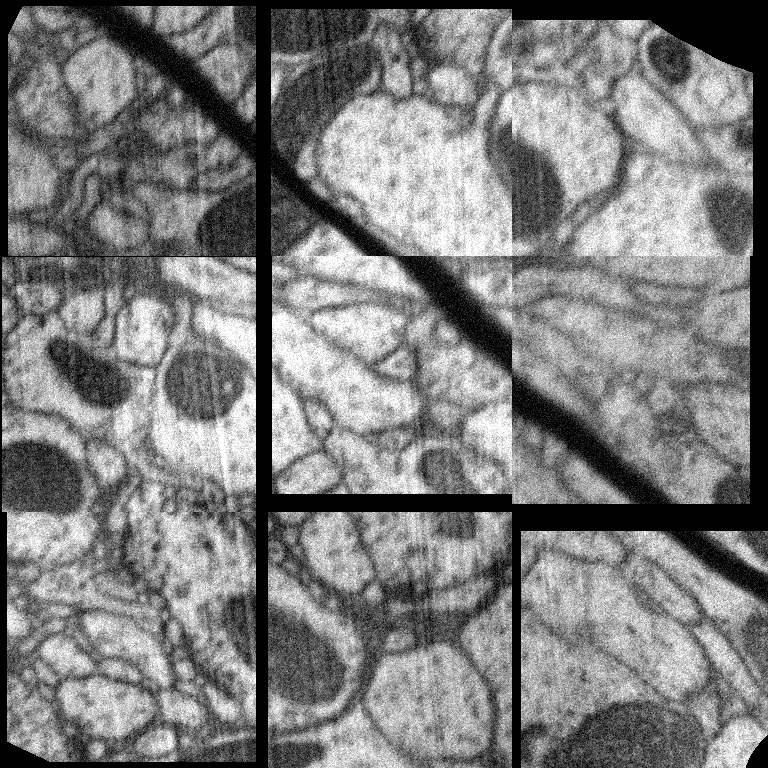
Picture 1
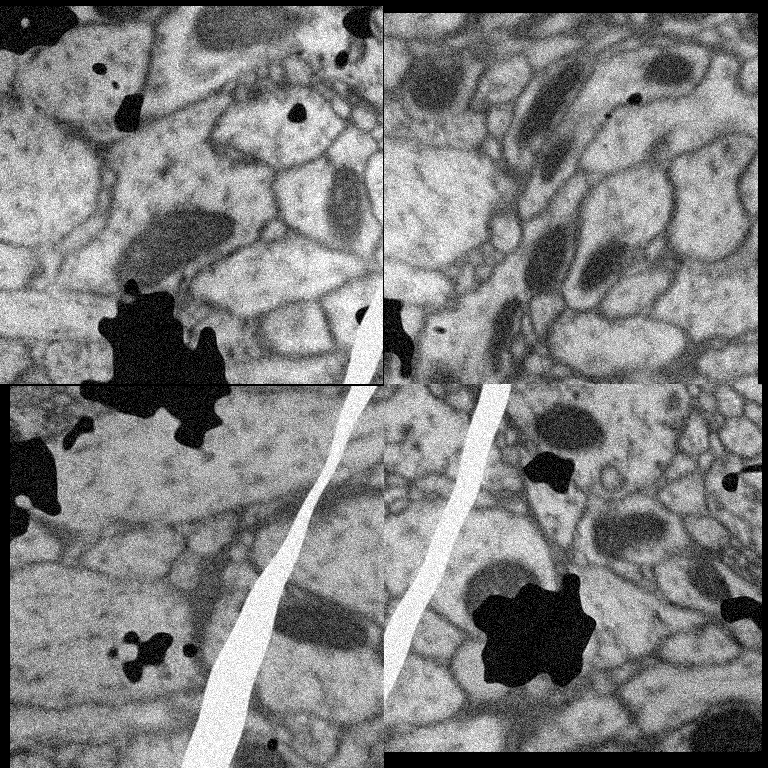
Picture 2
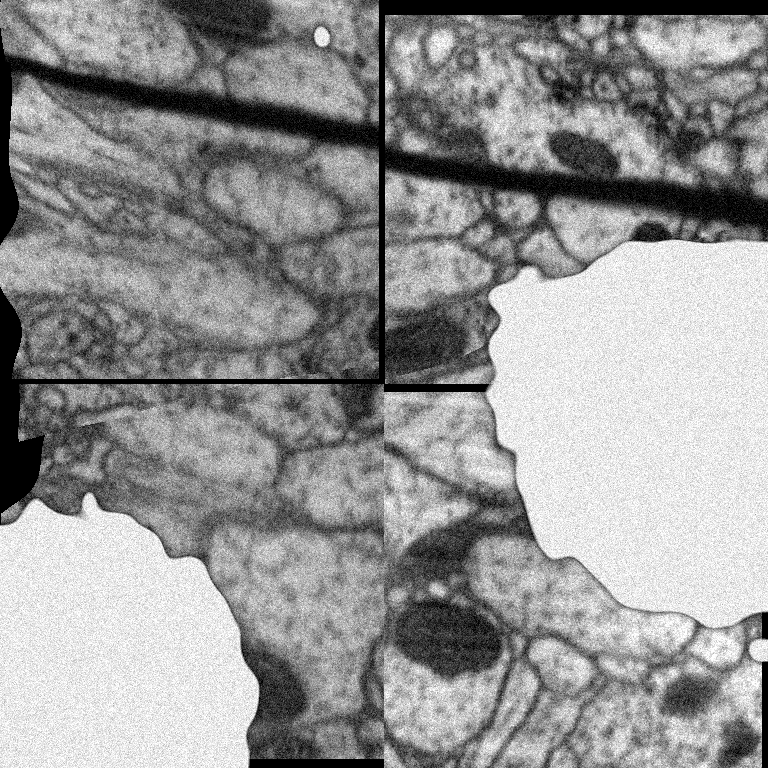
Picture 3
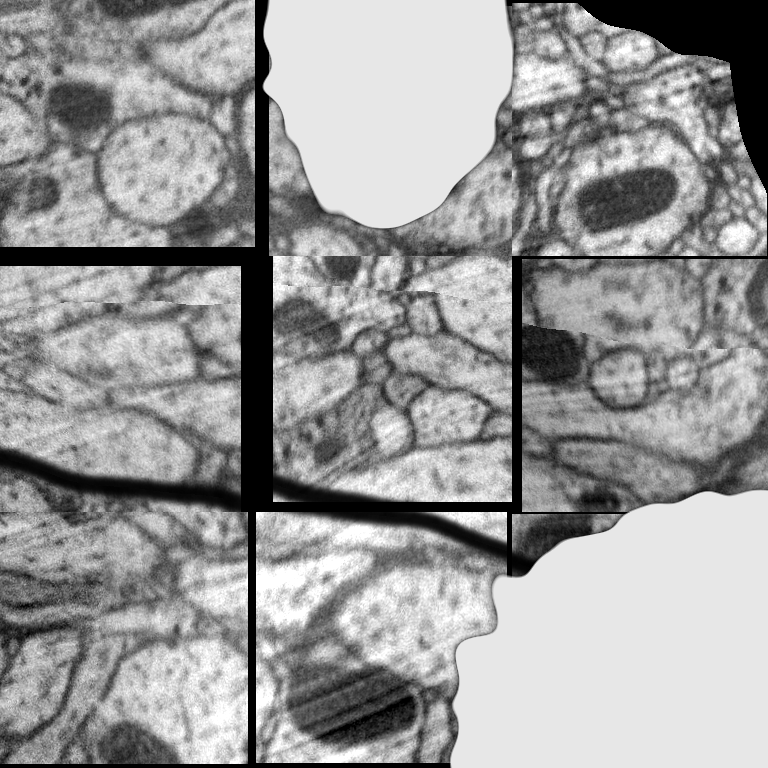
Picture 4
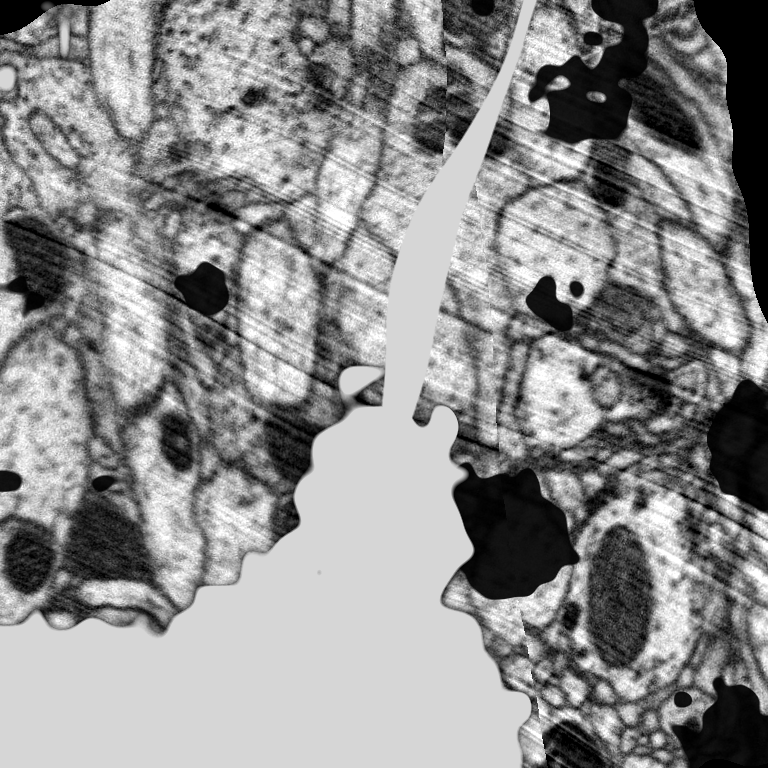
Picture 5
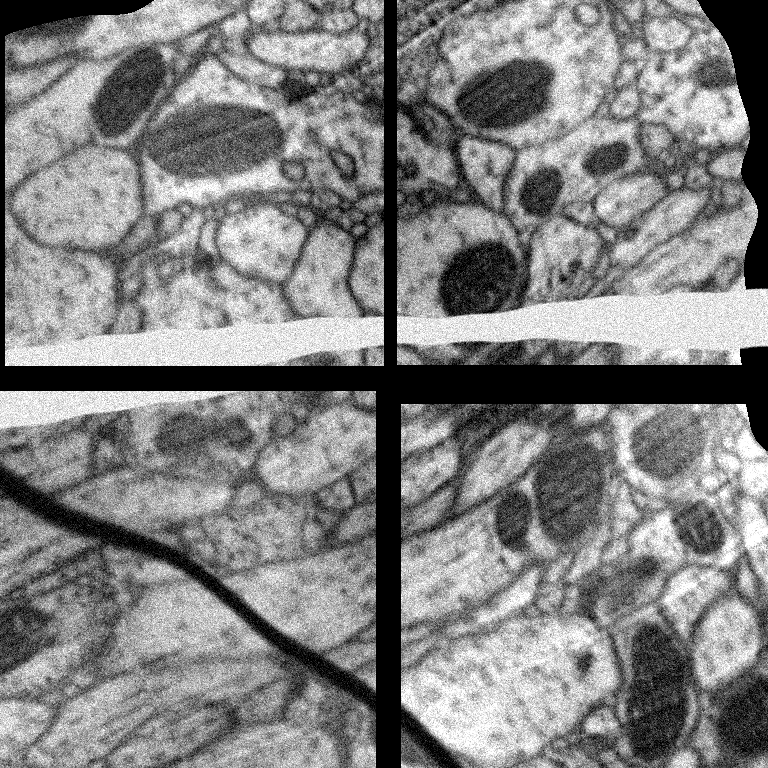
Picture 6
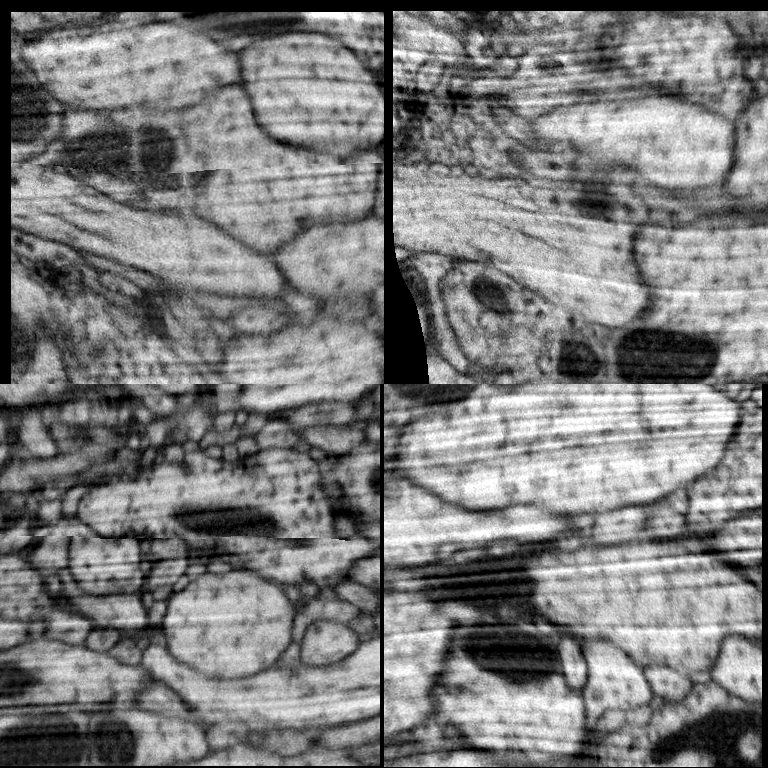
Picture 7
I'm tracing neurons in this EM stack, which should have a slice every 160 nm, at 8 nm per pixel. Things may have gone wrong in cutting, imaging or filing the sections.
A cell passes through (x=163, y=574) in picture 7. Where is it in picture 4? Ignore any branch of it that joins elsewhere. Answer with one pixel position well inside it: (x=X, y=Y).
(x=391, y=273)

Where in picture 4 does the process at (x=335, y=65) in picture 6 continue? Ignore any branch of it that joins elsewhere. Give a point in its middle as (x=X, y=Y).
(x=520, y=83)

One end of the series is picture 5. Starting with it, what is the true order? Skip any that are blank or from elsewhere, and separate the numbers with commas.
5, 7, 3, 4, 1, 6, 2

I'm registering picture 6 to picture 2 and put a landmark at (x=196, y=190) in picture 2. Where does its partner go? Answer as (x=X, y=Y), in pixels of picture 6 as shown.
(x=186, y=311)

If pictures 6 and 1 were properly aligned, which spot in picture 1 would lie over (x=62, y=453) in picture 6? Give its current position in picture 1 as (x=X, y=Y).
(x=583, y=612)

